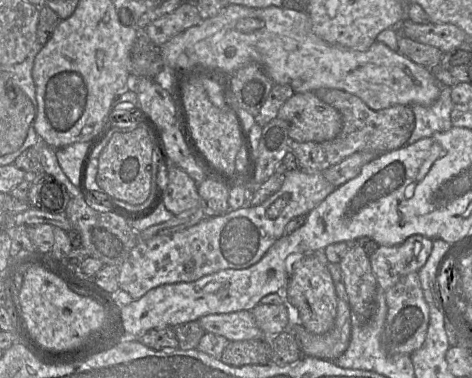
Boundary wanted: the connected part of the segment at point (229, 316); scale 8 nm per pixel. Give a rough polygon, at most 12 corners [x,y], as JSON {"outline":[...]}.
{"outline":[[249,310],[198,319],[229,341],[264,339]]}

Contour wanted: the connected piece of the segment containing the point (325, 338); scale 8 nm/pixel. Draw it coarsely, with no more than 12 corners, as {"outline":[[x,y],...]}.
{"outline":[[339,264],[326,265],[338,303],[334,326],[320,335],[288,324],[302,356],[335,361],[350,343],[351,308]]}

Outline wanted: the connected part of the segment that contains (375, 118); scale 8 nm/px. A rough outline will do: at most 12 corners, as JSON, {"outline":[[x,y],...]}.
{"outline":[[343,90],[314,93],[341,114],[324,142],[289,150],[301,170],[322,172],[357,152],[408,144],[411,106],[373,110]]}

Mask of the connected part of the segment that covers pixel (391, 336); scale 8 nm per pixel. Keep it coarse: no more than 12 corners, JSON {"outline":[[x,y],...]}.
{"outline":[[418,272],[385,291],[381,345],[411,355],[426,339],[429,307]]}

